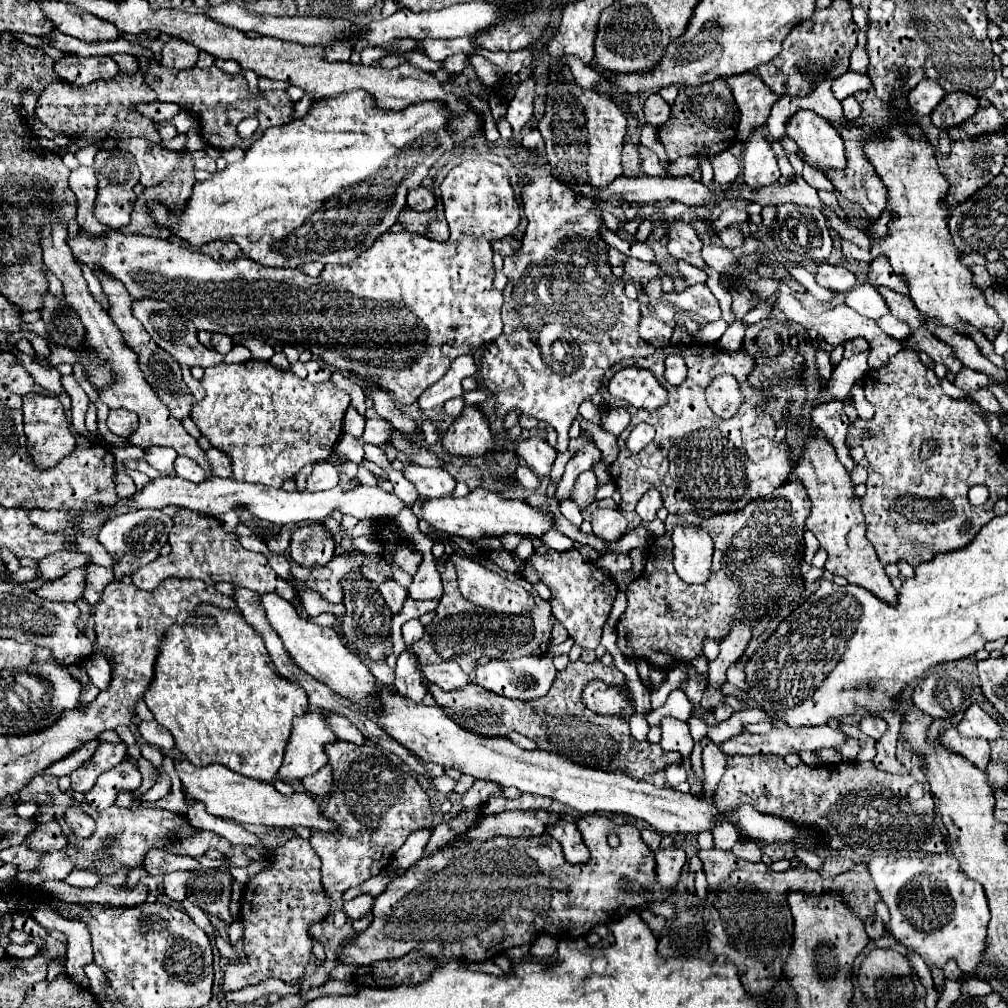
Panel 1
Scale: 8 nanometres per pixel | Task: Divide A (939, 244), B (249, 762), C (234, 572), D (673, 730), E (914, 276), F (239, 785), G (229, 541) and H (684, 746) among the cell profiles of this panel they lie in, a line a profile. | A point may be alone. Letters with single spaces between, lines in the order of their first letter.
A E
B
C G
D H
F

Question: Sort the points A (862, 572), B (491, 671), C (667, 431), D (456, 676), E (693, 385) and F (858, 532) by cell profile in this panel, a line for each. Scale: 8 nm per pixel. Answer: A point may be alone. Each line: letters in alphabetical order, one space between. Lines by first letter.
A F
B
C E
D

